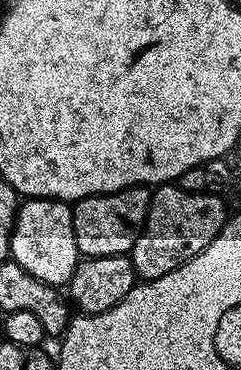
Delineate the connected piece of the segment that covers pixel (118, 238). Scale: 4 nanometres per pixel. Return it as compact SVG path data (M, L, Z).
M140 186L74 201L71 204L73 238L77 238L80 257L128 255L143 230L143 223L147 221L151 194L150 187Z

